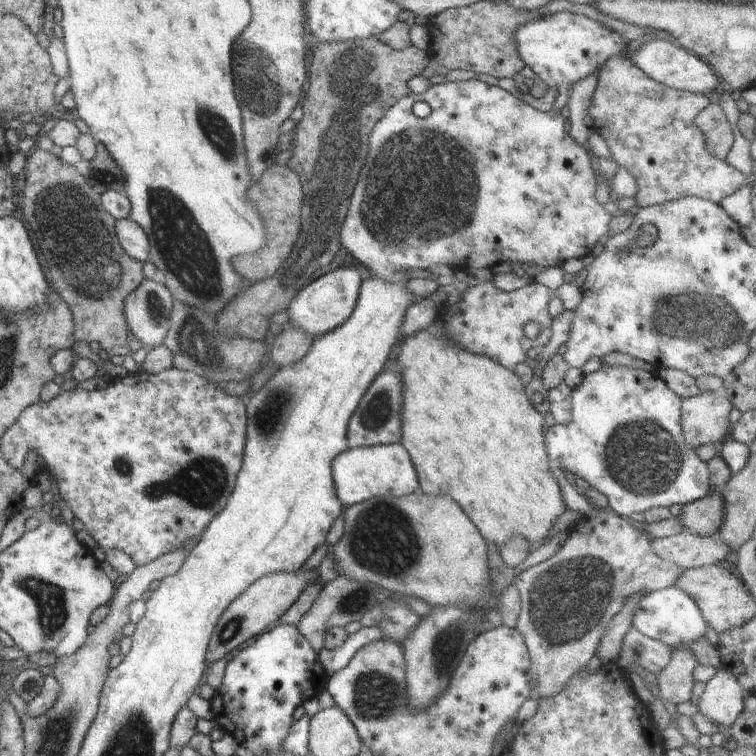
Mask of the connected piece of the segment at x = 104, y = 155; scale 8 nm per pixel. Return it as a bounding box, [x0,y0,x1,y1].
[85,142,126,195]

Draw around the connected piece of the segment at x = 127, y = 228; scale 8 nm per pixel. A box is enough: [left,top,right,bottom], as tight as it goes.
[115,218,151,262]

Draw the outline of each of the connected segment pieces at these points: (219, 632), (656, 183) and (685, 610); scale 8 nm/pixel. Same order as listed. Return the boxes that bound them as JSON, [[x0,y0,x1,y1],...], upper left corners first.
[[205,570,318,667],[589,56,753,208],[631,586,706,650]]

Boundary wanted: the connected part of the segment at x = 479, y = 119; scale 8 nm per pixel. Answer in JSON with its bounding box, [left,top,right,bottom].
[339,79,612,283]

